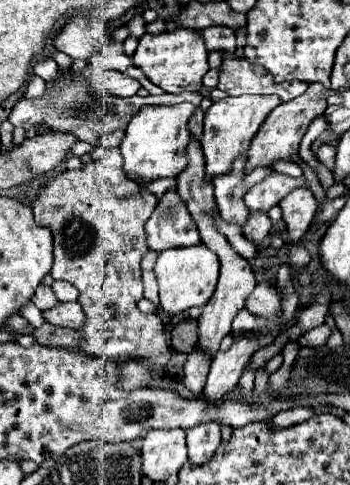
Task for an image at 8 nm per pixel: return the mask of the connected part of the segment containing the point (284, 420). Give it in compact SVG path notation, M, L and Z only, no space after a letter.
M294 407L294 409L280 411L278 415L274 415L272 423L276 427L290 427L290 425L302 423L302 421L306 421L310 417L314 417L314 409L310 409L310 407Z

